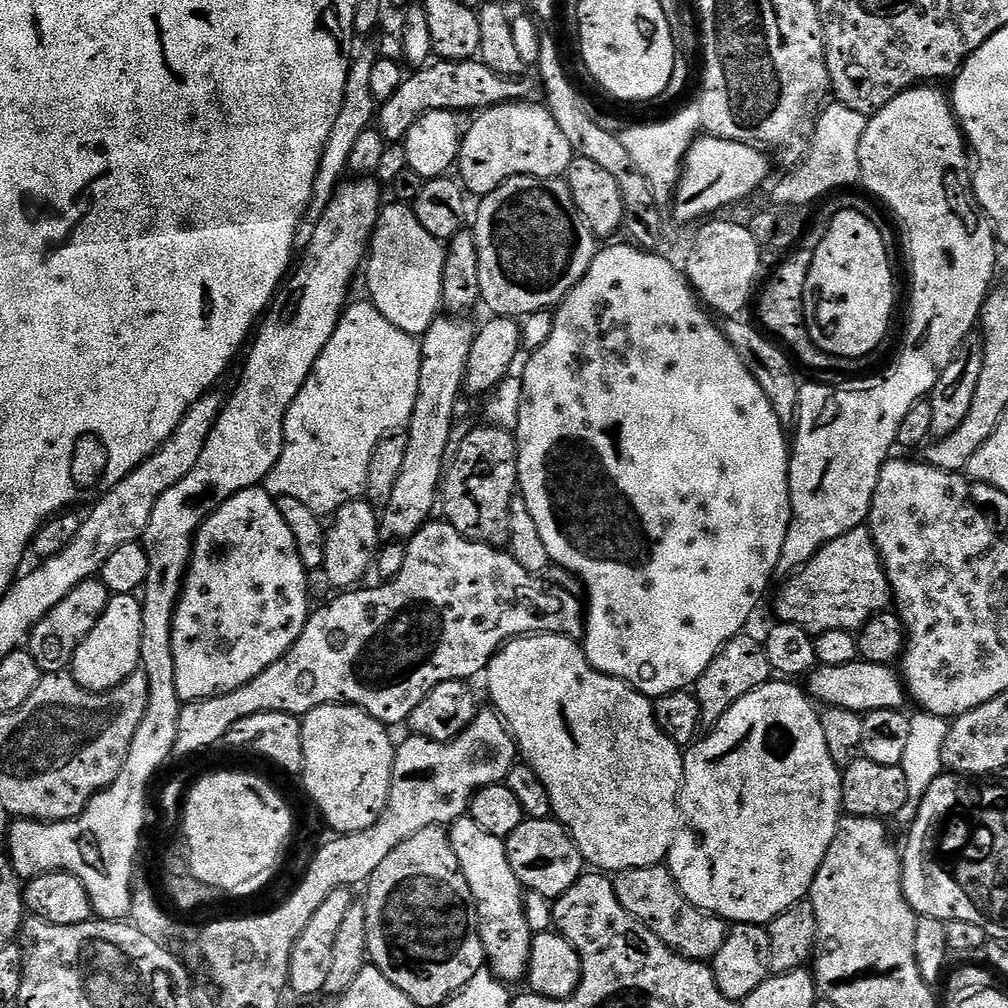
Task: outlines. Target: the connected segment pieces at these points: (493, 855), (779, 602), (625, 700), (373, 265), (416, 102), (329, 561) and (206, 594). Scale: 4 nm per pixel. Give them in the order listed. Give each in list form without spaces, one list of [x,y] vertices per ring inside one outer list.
[[[465,814],[447,829],[450,842],[454,846],[454,854],[458,854],[458,866],[462,866],[462,874],[466,874],[466,882],[470,886],[476,926],[480,929],[484,958],[492,975],[508,986],[514,985],[515,980],[523,981],[528,975],[528,959],[534,933],[530,930],[524,910],[525,889],[520,887],[514,870],[510,870],[510,858],[506,854],[506,846],[501,837],[486,834],[482,826],[472,821],[471,815]]]
[[[864,526],[819,548],[814,558],[810,558],[810,562],[789,580],[792,581],[776,596],[775,619],[782,624],[804,628],[810,634],[826,630],[856,632],[868,619],[893,603],[884,563],[880,561],[872,533]]]
[[[522,636],[509,640],[504,647],[492,657],[486,669],[488,676],[488,696],[492,699],[491,707],[495,709],[501,720],[516,741],[519,755],[523,763],[530,765],[534,774],[542,778],[542,786],[546,786],[546,794],[550,794],[552,816],[563,824],[565,830],[571,834],[578,850],[584,855],[585,861],[592,864],[593,869],[604,874],[615,874],[634,870],[635,868],[654,868],[663,865],[668,858],[668,851],[672,845],[672,837],[678,832],[678,801],[680,786],[684,782],[684,752],[681,745],[670,742],[666,734],[656,721],[652,709],[653,701],[631,688],[624,680],[602,674],[586,658],[583,647],[570,636]]]
[[[388,202],[380,209],[366,253],[367,299],[390,322],[406,334],[420,338],[441,315],[445,245],[418,222],[415,207]]]
[[[476,58],[432,62],[413,71],[402,82],[402,86],[398,86],[394,98],[379,105],[374,124],[385,141],[400,142],[410,130],[410,126],[414,126],[414,122],[422,118],[422,114],[430,114],[434,110],[465,114],[464,112],[475,113],[499,104],[527,101],[531,97],[528,95],[531,94],[532,88],[526,81],[524,78],[494,74],[494,70],[490,70]]]
[[[364,498],[346,502],[346,506],[339,508],[331,517],[324,541],[326,542],[326,558],[323,568],[326,570],[329,585],[336,590],[355,589],[363,581],[360,579],[367,572],[373,571],[374,561],[382,544],[377,509]]]
[[[257,486],[242,490],[231,496],[221,508],[216,509],[196,532],[196,538],[192,542],[192,561],[188,563],[188,575],[184,577],[184,588],[180,591],[180,603],[176,606],[172,623],[174,686],[178,686],[180,701],[205,700],[222,694],[230,694],[230,690],[238,690],[238,686],[246,686],[246,682],[258,678],[258,674],[262,674],[262,670],[274,666],[274,662],[278,662],[278,658],[282,658],[282,654],[286,654],[286,650],[290,650],[290,646],[294,646],[294,642],[298,642],[308,621],[310,615],[308,574],[308,569],[302,566],[302,558],[298,558],[298,546],[294,546],[294,534],[290,534],[290,526],[286,526],[282,514],[278,514],[276,500],[271,494],[265,492],[263,487]]]

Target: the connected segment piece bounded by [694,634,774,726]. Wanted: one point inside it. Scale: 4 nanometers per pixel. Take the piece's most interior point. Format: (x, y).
(742, 665)

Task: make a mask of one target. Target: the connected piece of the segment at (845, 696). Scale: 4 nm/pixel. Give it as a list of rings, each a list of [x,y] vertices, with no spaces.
[[[859,658],[846,662],[846,666],[822,664],[813,668],[806,677],[806,691],[817,705],[861,714],[874,710],[900,710],[906,701],[906,685],[889,665],[871,664]]]

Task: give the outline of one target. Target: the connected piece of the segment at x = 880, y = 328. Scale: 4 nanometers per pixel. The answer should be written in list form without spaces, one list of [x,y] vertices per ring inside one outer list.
[[[844,208],[828,224],[824,237],[812,248],[810,274],[806,274],[804,291],[804,325],[812,341],[828,356],[841,356],[847,360],[863,360],[877,351],[892,324],[892,311],[896,308],[896,280],[892,277],[892,260],[888,257],[888,244],[880,228],[868,216]]]

